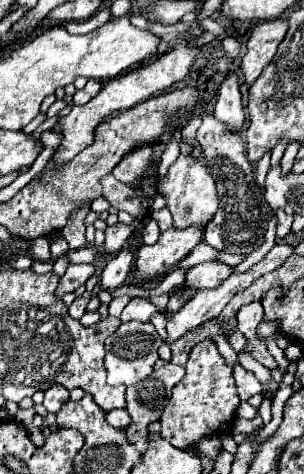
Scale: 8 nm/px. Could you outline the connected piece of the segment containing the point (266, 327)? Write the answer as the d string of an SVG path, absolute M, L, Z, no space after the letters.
M276 319L276 321L262 321L260 325L258 325L258 331L256 331L256 337L260 337L260 339L268 339L270 335L274 335L276 331L278 331L278 327L280 327L280 321Z

